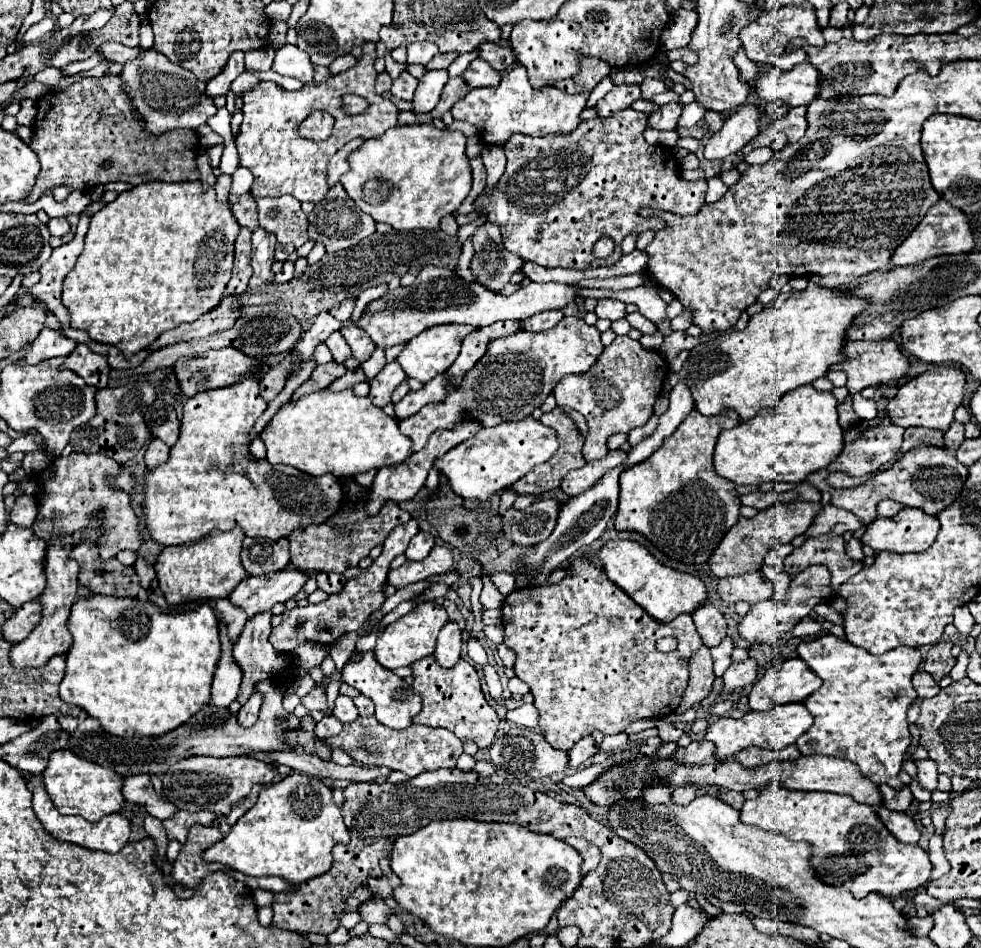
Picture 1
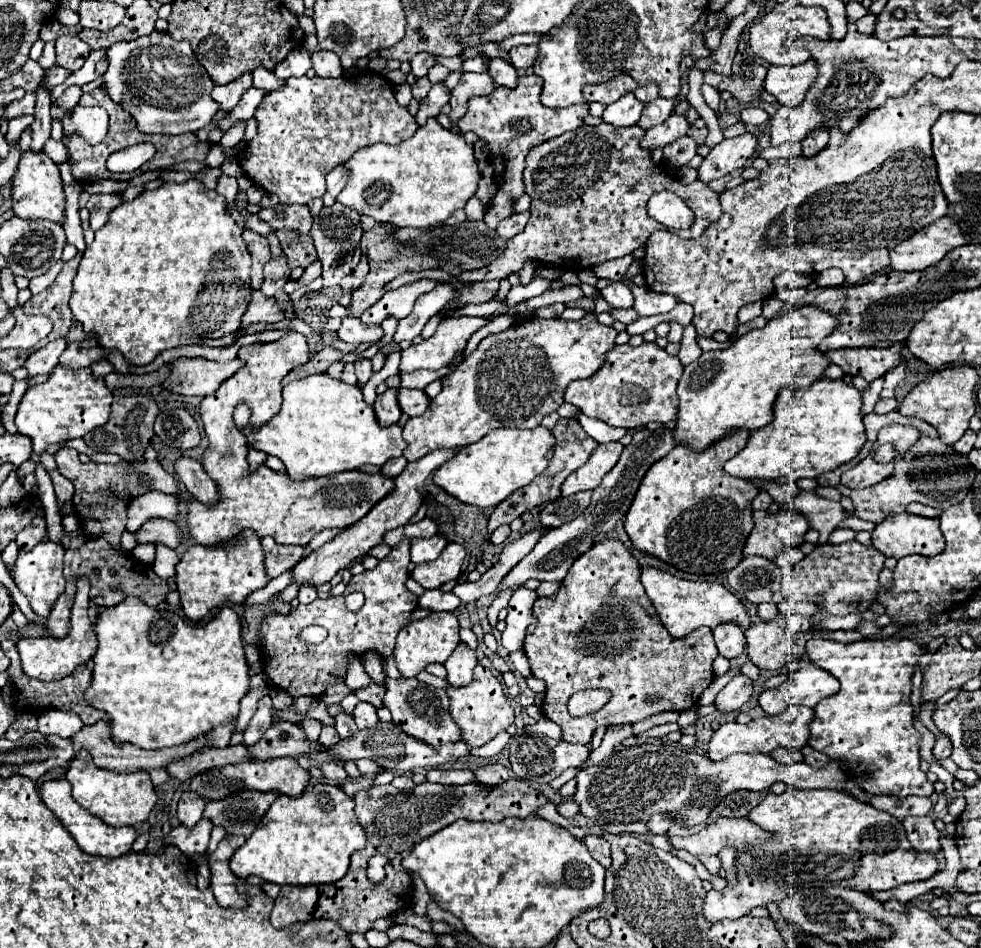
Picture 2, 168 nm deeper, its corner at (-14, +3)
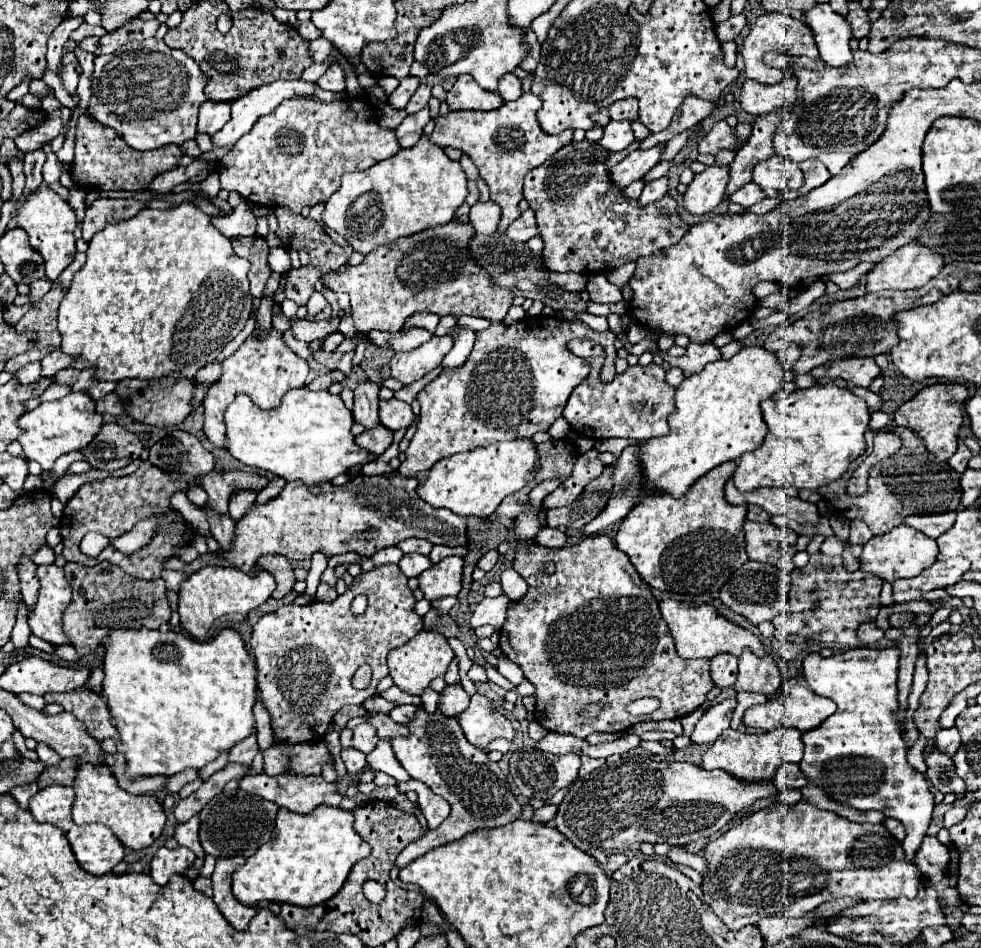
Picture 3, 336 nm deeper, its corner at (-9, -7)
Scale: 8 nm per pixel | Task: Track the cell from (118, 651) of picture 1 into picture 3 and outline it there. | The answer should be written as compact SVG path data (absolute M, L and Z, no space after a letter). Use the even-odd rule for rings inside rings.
M222 629L212 643L194 641L174 631L112 631L104 655L104 675L102 691L108 697L110 715L120 731L120 741L128 759L128 775L132 779L152 775L172 777L184 769L202 769L220 753L230 751L238 741L256 731L252 707L258 691L258 669L254 657L234 629Z

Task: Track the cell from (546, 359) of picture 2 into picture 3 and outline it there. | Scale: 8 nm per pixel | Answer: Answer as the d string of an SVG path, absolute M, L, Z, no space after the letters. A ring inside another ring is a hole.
M548 315L526 317L512 325L502 323L502 327L490 325L478 331L466 363L458 369L444 369L438 379L418 393L416 399L422 413L416 435L406 449L406 461L402 461L398 473L414 477L454 453L472 451L504 439L530 439L538 431L548 431L562 415L574 387L590 373L590 365L584 359L566 351L566 343L576 337L594 339L606 349L602 373L610 375L616 359L616 335L610 331L596 333L580 321L564 321Z

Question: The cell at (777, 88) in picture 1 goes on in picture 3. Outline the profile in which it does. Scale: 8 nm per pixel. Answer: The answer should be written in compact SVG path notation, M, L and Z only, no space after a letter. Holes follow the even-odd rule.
M784 77L774 85L762 85L754 79L746 79L740 91L740 105L746 113L762 115L796 101L796 79Z

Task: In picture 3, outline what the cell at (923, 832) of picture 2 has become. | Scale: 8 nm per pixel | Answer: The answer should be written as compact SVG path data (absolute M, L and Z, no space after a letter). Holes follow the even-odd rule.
M930 835L926 841L922 841L922 845L916 853L918 869L932 883L940 883L944 879L946 869L948 869L948 861L950 861L948 847L944 847L936 837L930 837Z

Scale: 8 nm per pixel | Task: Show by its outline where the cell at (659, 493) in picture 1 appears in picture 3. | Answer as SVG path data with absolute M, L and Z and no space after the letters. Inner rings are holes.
M734 461L714 467L682 499L646 495L620 523L614 539L616 547L628 555L634 569L650 587L682 595L718 593L728 577L748 561L742 531L746 505L730 505L724 499L724 483L734 469Z

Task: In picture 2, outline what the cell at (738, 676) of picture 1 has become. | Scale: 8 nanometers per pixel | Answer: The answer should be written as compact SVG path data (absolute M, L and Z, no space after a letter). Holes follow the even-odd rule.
M739 673L737 677L733 677L733 679L719 691L719 695L717 695L717 699L715 699L717 709L719 709L719 711L725 711L725 713L737 711L737 709L741 709L741 705L751 697L751 693L753 693L753 681L751 681L747 675Z

